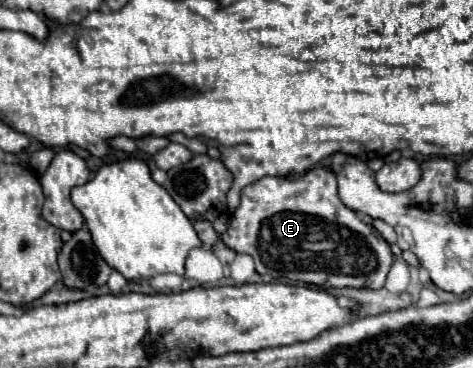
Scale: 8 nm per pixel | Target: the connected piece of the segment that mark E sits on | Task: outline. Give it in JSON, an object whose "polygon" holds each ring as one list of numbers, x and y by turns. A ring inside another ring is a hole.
{"polygon":[[323,167,309,169,305,175,295,175,295,179,265,177,241,191,241,203,231,215,229,229,221,235,225,245,237,253,247,253,255,259,255,269,261,275,271,275,273,279,301,281,307,285,331,289,331,287,353,287,353,289,381,289,385,277,395,261,389,243,359,219,359,215,347,209,337,197,337,179,333,171]]}

